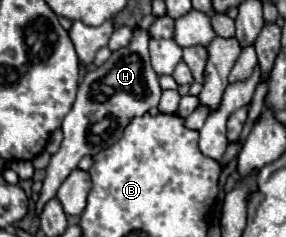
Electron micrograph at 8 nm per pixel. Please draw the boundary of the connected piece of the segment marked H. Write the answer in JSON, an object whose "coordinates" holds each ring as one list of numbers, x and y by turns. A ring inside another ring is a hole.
{"coordinates":[[134,26,130,44,126,48,120,48,118,52,112,52,112,56,106,60,106,64,90,70,84,76,84,80,78,88,76,102,62,122,62,132,64,132,62,146,52,156,52,160,46,168,46,180,44,180,44,186,40,192,38,212,42,210,44,202,48,202,50,198,56,196,58,186,78,166,82,156,86,156,86,154,94,156,94,154,110,148,110,144,116,144,122,138,126,124,130,124,130,120,134,116,144,116,152,108,158,106,162,88,158,84,158,74,150,68,148,40,150,40,148,30],[100,120,116,122,116,124,102,124]]}

